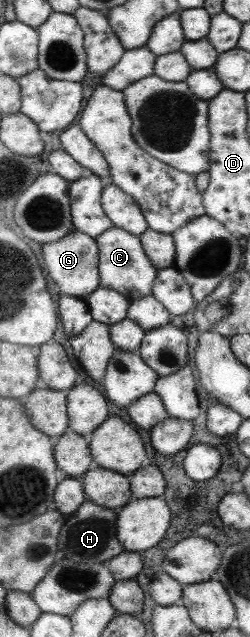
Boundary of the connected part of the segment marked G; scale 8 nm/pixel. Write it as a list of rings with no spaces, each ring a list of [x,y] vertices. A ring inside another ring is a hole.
[[[76,230],[70,231],[55,242],[42,244],[46,272],[58,287],[60,295],[84,298],[99,287],[97,251],[95,240]]]

